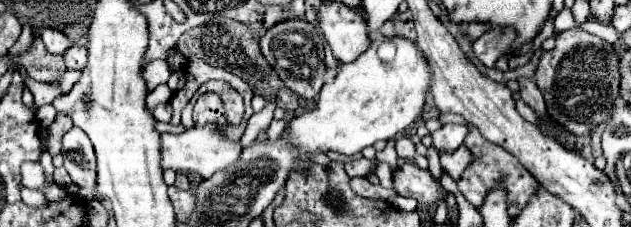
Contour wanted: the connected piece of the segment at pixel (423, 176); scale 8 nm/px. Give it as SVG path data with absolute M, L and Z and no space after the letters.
M404 159L394 171L394 191L402 197L412 197L418 203L430 205L446 197L446 191L438 181L430 177L430 171L420 169L414 161Z

